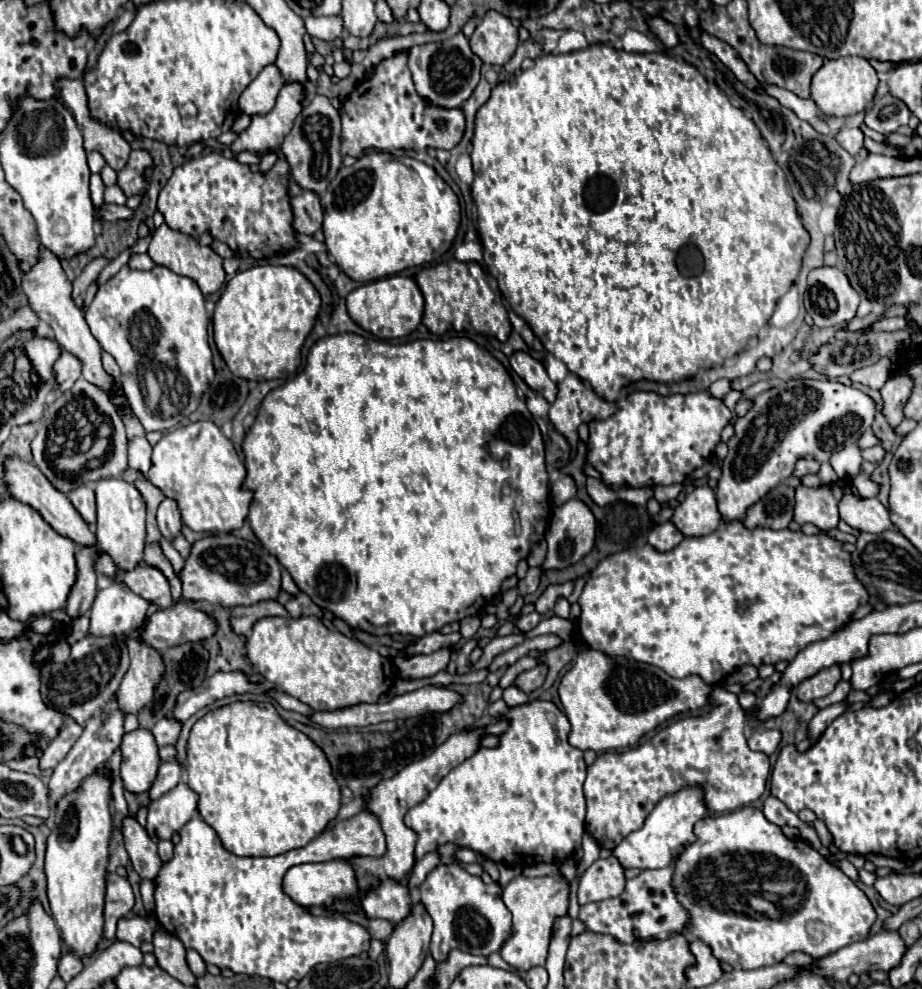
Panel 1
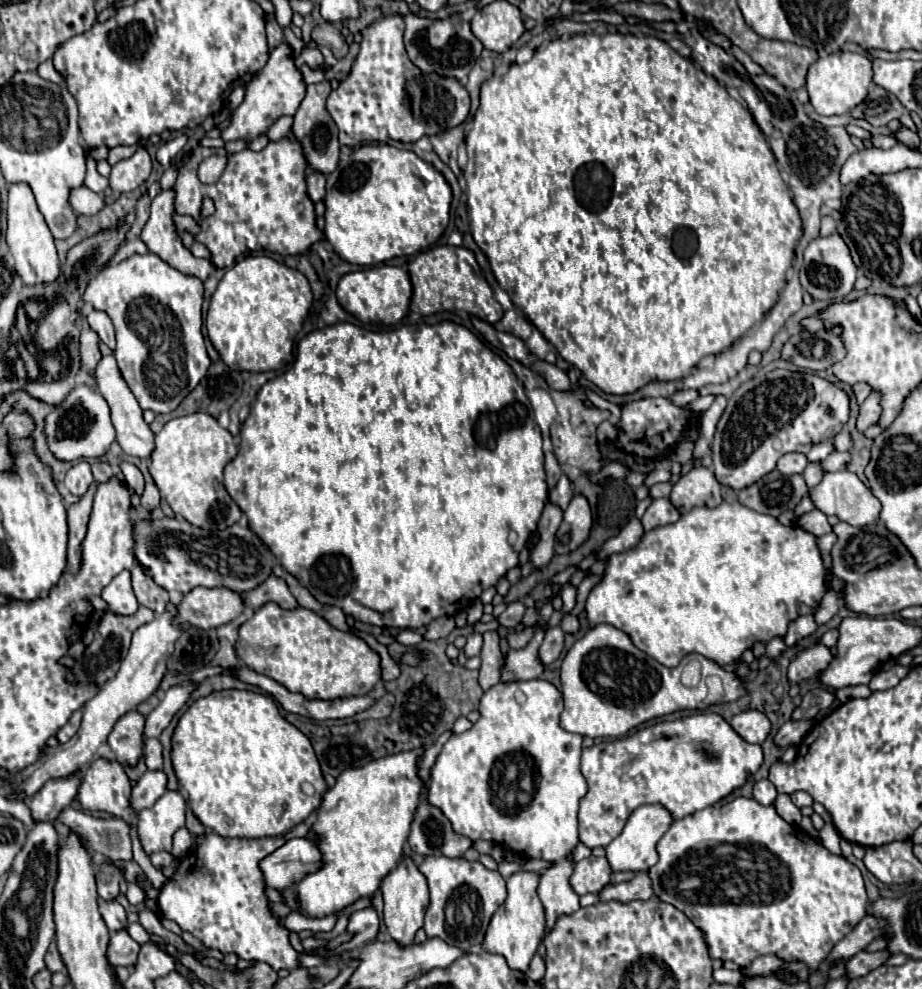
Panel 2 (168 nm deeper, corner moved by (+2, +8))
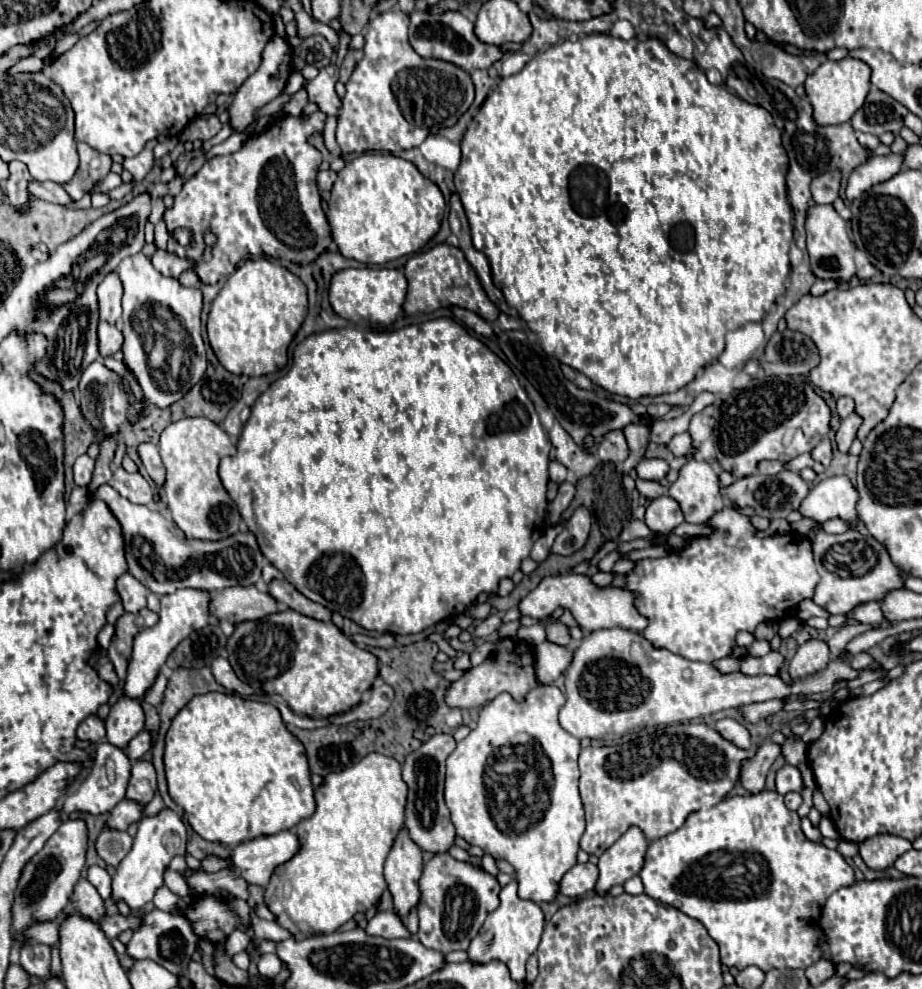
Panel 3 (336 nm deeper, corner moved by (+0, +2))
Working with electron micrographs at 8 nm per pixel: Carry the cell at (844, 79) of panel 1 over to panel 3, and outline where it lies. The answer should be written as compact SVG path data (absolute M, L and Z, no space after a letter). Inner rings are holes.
M844 58L844 60L824 60L816 72L812 72L806 82L806 94L814 106L814 120L822 126L828 124L844 124L848 122L854 112L864 104L866 94L870 90L870 66L856 58Z

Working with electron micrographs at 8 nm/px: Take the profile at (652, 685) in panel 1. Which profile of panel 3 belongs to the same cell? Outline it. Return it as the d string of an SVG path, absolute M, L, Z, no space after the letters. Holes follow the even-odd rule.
M608 628L608 630L594 630L594 632L590 632L590 634L586 634L586 636L582 638L582 644L580 644L580 648L574 652L572 664L568 666L568 670L566 670L564 676L566 676L566 704L562 706L560 716L558 716L560 726L562 726L564 730L568 730L568 732L570 732L572 736L576 736L576 738L614 740L614 738L620 738L620 736L624 736L624 734L628 734L628 732L634 732L634 730L642 730L642 728L650 728L650 726L658 726L658 724L686 722L686 720L702 718L702 716L708 716L708 714L716 714L716 712L726 710L726 708L740 708L740 706L746 706L746 704L768 702L768 700L774 700L774 698L788 698L788 696L792 696L792 694L796 694L796 696L822 694L822 692L834 690L834 686L836 686L838 682L850 682L850 680L860 678L860 672L854 670L854 668L850 666L850 654L844 652L842 656L834 658L834 660L828 664L828 668L824 668L824 670L820 670L820 672L816 672L816 674L812 674L812 676L806 676L806 678L800 678L800 680L792 680L792 682L784 682L780 676L746 676L746 674L742 674L742 672L722 674L722 672L718 672L710 662L692 662L692 660L684 660L684 658L680 658L680 656L676 656L676 654L672 654L672 652L668 652L668 650L656 650L656 648L654 648L648 640L644 640L638 632L630 632L630 630L624 630L624 628ZM686 668L692 670L692 680L690 680L690 682L686 682L686 680L682 678L682 672L684 672Z

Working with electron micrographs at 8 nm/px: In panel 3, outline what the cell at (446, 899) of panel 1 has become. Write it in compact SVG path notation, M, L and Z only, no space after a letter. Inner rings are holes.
M450 854L432 856L424 864L424 872L420 878L422 900L418 904L420 930L418 940L432 950L442 954L454 950L468 950L472 938L478 934L486 916L500 906L500 890L496 876L488 874L482 868L476 868L468 862L458 862Z

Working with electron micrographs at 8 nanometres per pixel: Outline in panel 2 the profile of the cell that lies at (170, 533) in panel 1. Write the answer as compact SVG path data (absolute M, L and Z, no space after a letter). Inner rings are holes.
M146 484L144 486L144 492L140 496L140 504L146 510L152 510L152 508L156 508L160 504L160 492L158 492L156 484Z

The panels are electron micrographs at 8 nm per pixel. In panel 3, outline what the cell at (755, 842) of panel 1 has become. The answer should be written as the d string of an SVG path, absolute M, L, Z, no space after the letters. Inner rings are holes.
M770 790L752 796L732 796L706 812L690 814L680 830L648 846L640 878L648 896L678 908L706 926L726 966L736 966L738 970L758 966L764 972L772 968L806 970L818 962L822 956L820 942L824 938L818 920L824 902L838 888L856 882L854 870L842 854L824 844L810 842L800 830L800 816L784 806L784 798L778 792Z

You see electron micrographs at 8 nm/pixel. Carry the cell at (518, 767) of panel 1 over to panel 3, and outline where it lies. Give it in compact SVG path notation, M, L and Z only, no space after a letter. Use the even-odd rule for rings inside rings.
M536 686L522 702L504 692L484 704L478 726L462 742L458 742L456 750L446 760L444 800L452 814L456 834L472 846L480 846L496 860L508 860L520 876L518 896L538 904L556 900L560 892L560 878L564 878L564 874L576 864L576 854L580 850L578 842L586 826L578 790L580 740L570 736L558 724L558 710L564 702L564 694L556 686ZM516 734L532 734L536 742L518 746L528 746L536 752L536 756L540 756L540 760L550 760L552 798L542 800L542 804L538 804L532 796L520 798L514 786L504 784L504 778L488 768L486 760L492 756L492 750L508 746ZM540 746L544 746L544 750ZM540 814L542 818L538 818Z

